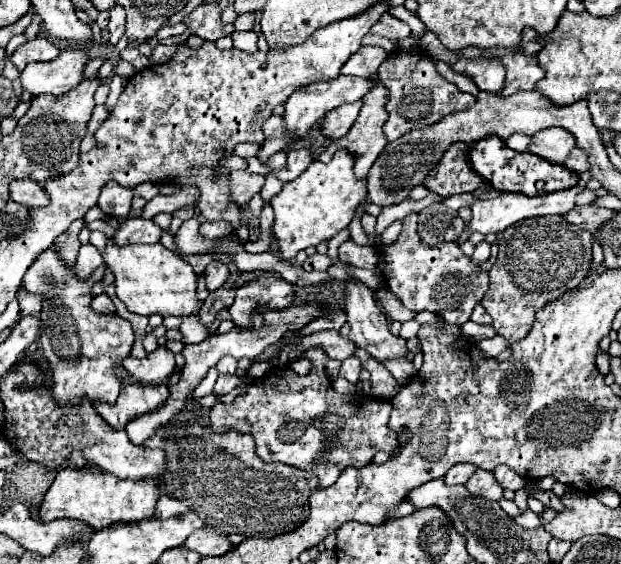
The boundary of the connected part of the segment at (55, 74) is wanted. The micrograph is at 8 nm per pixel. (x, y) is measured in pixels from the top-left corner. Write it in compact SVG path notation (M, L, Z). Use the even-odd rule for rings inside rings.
M67 49L49 63L29 63L19 77L31 95L63 95L83 81L87 61L89 55L83 49Z

